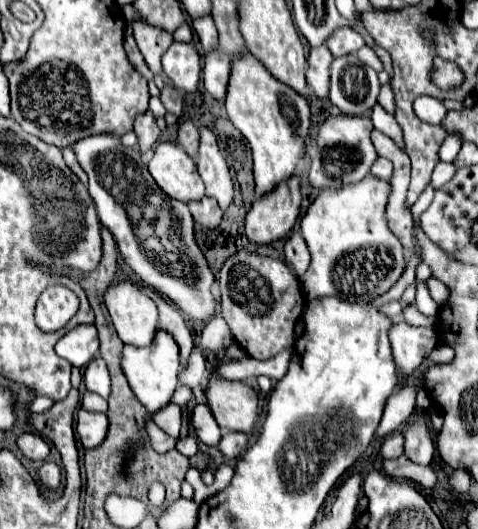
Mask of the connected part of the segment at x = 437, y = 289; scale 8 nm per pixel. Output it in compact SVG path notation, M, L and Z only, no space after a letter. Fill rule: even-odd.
M429 279L429 281L427 281L427 287L429 287L431 297L433 297L437 303L445 303L445 301L449 299L449 289L447 289L443 283L437 283L435 279Z

